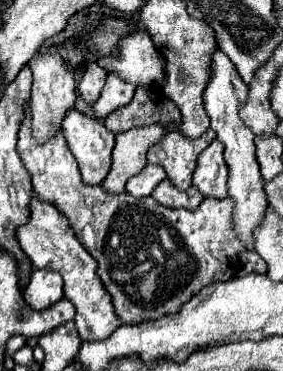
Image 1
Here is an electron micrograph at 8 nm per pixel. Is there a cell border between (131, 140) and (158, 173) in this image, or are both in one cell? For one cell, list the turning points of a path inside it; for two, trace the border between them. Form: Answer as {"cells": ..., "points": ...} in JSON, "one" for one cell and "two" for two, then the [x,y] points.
{"cells":"two","points":[[126,191],[127,182],[133,176],[139,174],[139,172],[141,172],[141,170],[143,170],[143,168],[145,168],[145,166],[148,163]]}

